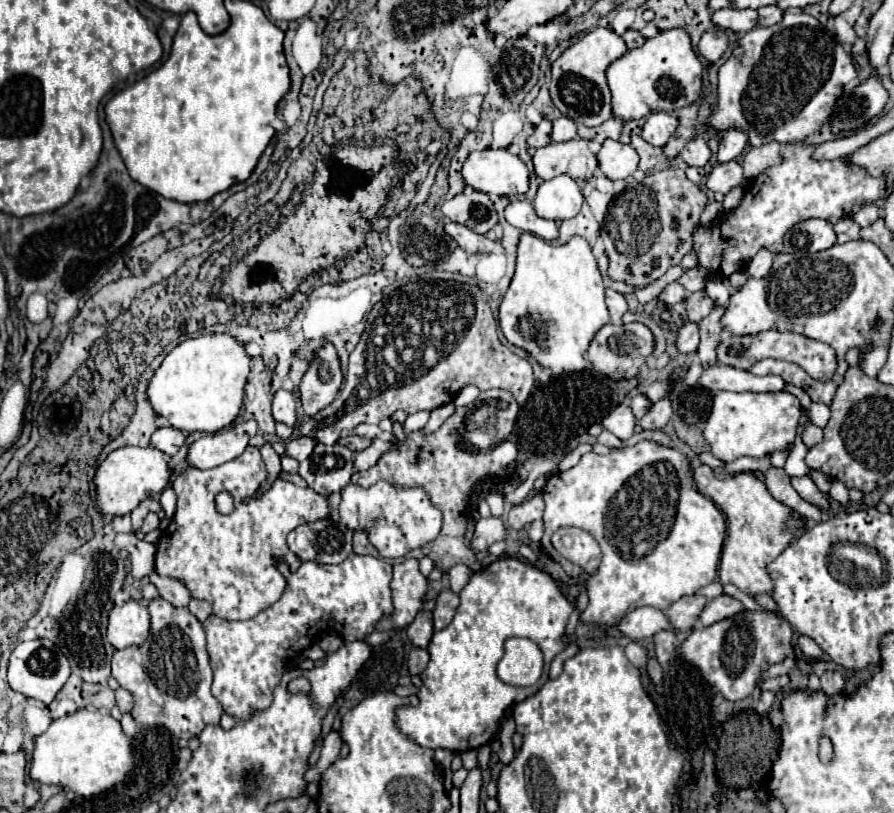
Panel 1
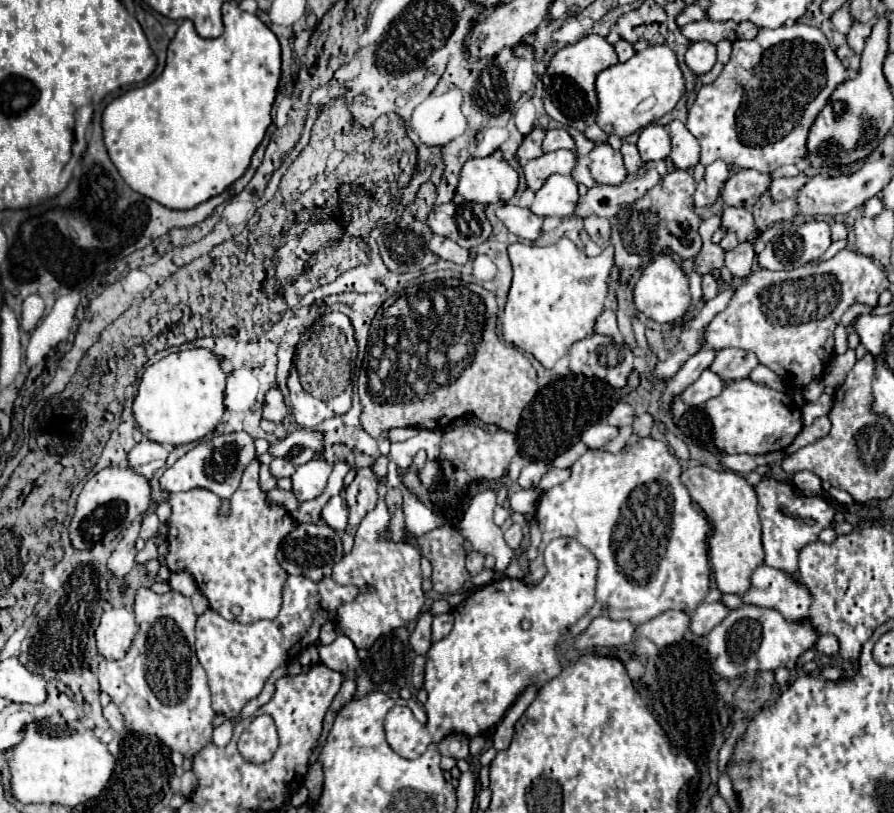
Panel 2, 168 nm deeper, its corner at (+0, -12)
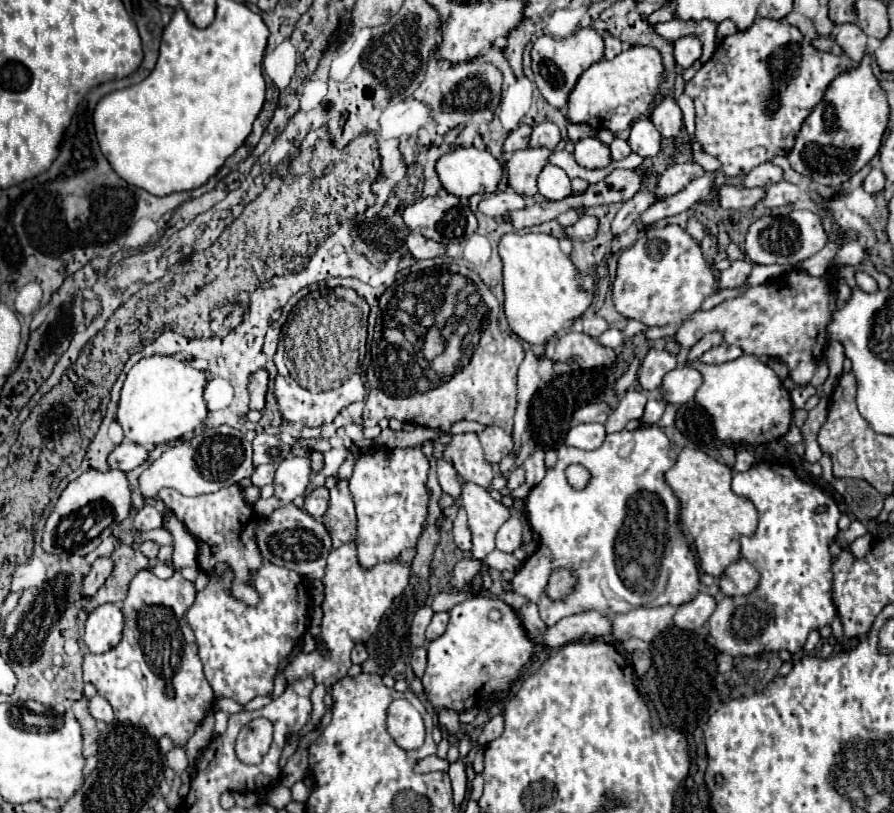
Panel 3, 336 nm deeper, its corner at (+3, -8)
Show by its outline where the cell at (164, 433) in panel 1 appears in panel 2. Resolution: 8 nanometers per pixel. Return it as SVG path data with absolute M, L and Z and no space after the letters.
M141 439L131 451L129 451L129 467L143 475L145 479L151 479L157 469L161 469L167 461L169 451L163 445L157 445L155 441Z

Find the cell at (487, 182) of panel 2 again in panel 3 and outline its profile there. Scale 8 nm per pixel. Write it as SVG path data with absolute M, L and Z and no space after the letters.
M458 147L442 155L436 163L436 171L442 187L456 197L492 193L504 173L492 153L476 147Z

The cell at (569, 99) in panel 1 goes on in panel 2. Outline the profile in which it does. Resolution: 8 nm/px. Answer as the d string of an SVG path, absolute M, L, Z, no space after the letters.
M587 35L581 41L573 45L561 47L549 61L545 75L541 77L545 85L543 103L545 111L551 119L579 129L587 139L591 139L595 145L607 141L607 133L601 131L595 123L597 117L597 95L595 95L595 77L617 63L617 53L613 53L613 45L605 41L601 35Z

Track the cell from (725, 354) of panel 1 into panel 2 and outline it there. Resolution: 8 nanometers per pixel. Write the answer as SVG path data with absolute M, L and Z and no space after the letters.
M721 349L709 369L717 373L721 379L737 379L747 377L755 367L757 367L755 353L743 349Z

